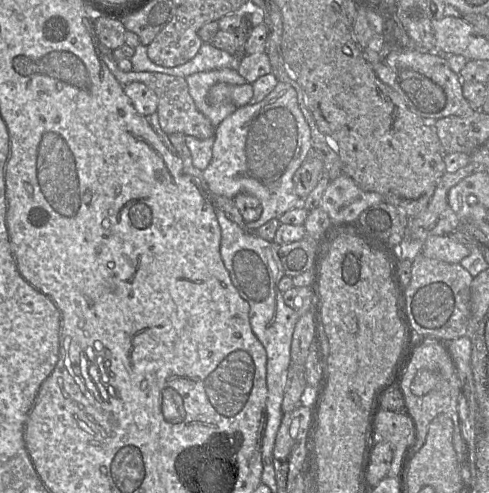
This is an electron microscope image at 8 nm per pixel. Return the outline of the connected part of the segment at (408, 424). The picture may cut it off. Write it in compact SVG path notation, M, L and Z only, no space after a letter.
M382 409L377 415L376 426L380 438L393 446L394 457L387 473L387 477L393 477L402 465L405 449L412 436L413 422L404 409Z

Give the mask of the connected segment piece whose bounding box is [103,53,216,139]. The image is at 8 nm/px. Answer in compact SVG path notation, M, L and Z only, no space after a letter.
M103 55L103 61L120 84L130 82L142 82L147 85L158 97L156 113L161 129L167 134L181 133L185 136L194 136L198 139L207 139L215 135L214 126L196 107L194 100L189 94L188 84L185 78L158 72L124 72L117 66L117 60L112 55Z

